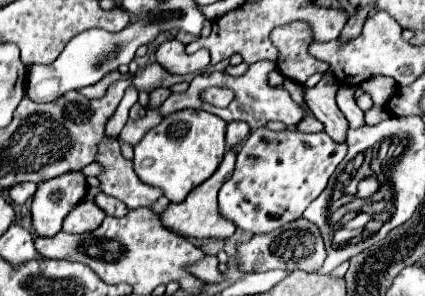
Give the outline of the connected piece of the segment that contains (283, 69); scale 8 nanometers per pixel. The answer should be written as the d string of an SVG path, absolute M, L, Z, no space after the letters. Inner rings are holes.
M301 20L279 26L271 32L271 42L279 50L277 68L285 78L297 84L305 84L307 78L313 76L315 72L323 74L329 68L327 62L317 60L315 56L309 54L311 40L313 40L311 26Z

